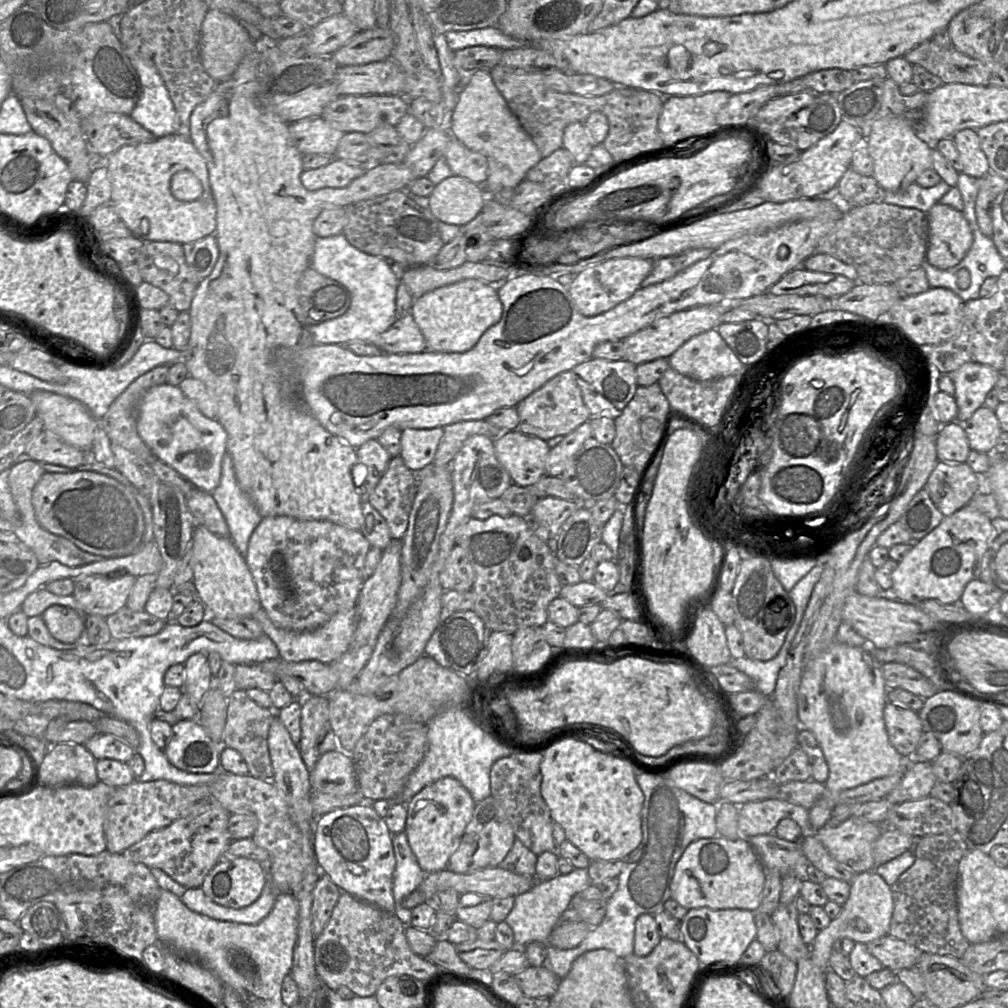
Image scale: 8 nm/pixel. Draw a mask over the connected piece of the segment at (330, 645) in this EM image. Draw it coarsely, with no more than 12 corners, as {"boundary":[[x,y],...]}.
{"boundary":[[356,607],[304,632],[252,617],[287,662],[332,663],[347,651]]}

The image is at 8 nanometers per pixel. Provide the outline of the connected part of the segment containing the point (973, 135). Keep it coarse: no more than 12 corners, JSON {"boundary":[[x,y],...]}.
{"boundary":[[976,130],[951,138],[962,173],[984,178],[990,168]]}

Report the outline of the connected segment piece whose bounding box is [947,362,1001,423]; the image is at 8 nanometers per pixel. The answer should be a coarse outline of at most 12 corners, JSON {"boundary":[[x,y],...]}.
{"boundary":[[977,362],[947,373],[955,385],[956,421],[983,406],[1000,374]]}

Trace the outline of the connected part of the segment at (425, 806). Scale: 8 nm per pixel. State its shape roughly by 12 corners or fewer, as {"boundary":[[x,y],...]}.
{"boundary":[[448,776],[406,806],[426,874],[447,868],[475,802]]}

